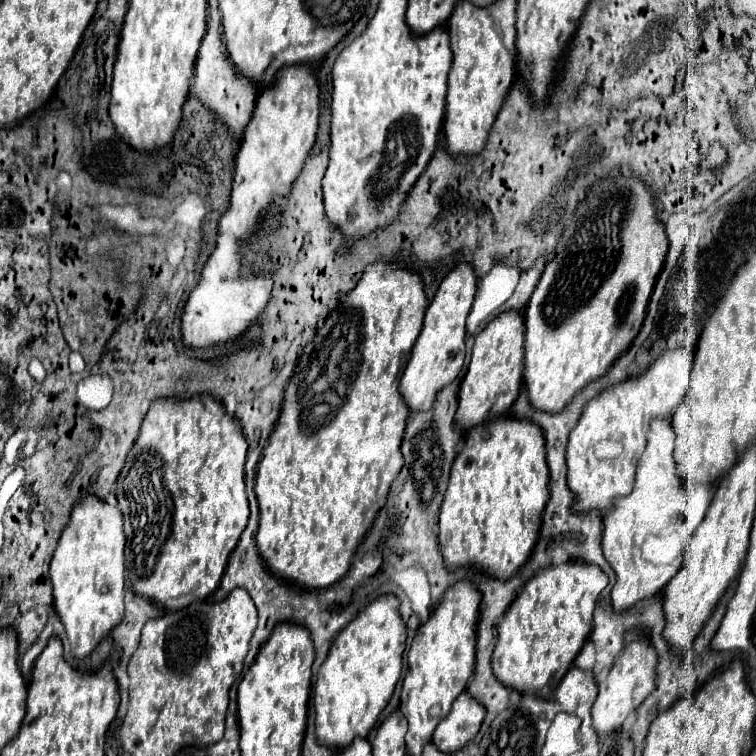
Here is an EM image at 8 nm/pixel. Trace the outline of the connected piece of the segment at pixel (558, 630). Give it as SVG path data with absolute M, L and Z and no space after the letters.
M583 562L537 570L497 626L497 646L493 652L497 680L521 694L541 692L541 696L549 696L573 666L575 656L587 640L593 610L605 586L607 576L603 570Z

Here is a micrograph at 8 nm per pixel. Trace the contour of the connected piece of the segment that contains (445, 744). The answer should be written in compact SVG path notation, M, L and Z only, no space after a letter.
M465 690L453 702L449 716L441 720L441 724L437 726L431 742L439 752L453 754L477 736L483 720L485 720L485 706L477 702L473 696L469 696L469 692Z

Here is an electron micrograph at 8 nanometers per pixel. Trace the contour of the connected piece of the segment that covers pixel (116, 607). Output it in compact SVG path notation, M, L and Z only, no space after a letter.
M83 496L73 506L69 524L59 538L51 560L51 584L53 606L65 624L65 632L75 658L85 658L109 634L109 630L121 622L125 604L125 534L123 516L119 508L107 506L97 496Z

